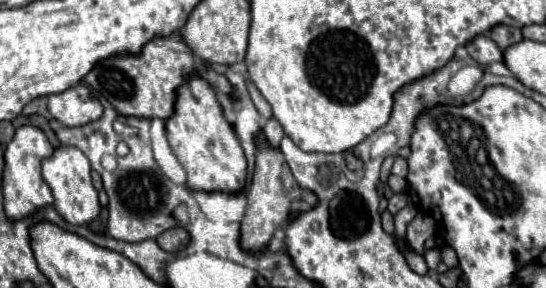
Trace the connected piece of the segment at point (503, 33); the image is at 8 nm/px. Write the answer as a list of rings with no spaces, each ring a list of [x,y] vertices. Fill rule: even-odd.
[[[495,25],[489,31],[489,37],[499,45],[499,49],[507,49],[513,43],[519,43],[523,39],[521,31],[517,27],[509,27],[509,25]]]

